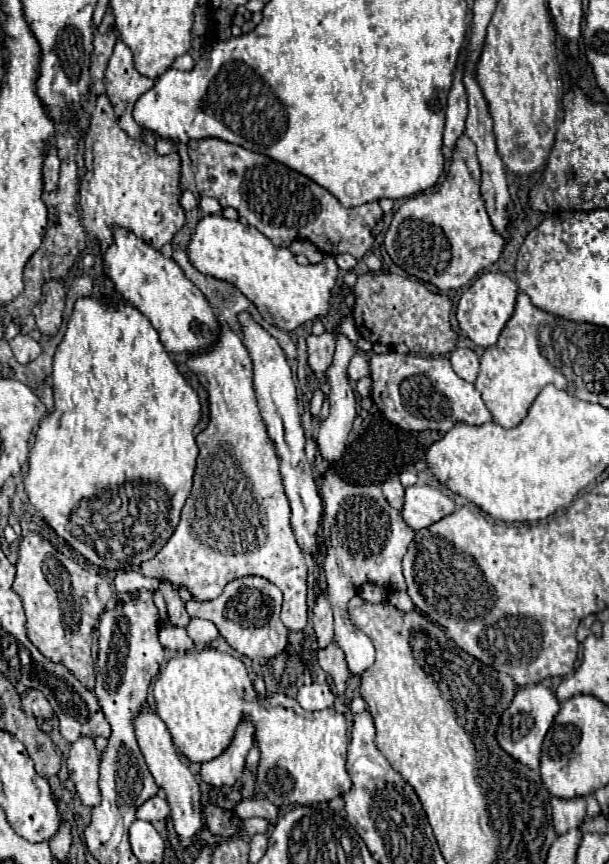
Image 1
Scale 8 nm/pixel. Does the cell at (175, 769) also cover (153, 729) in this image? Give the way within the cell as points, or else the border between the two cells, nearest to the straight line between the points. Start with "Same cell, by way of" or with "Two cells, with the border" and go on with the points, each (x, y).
Same cell, by way of (155, 751)

